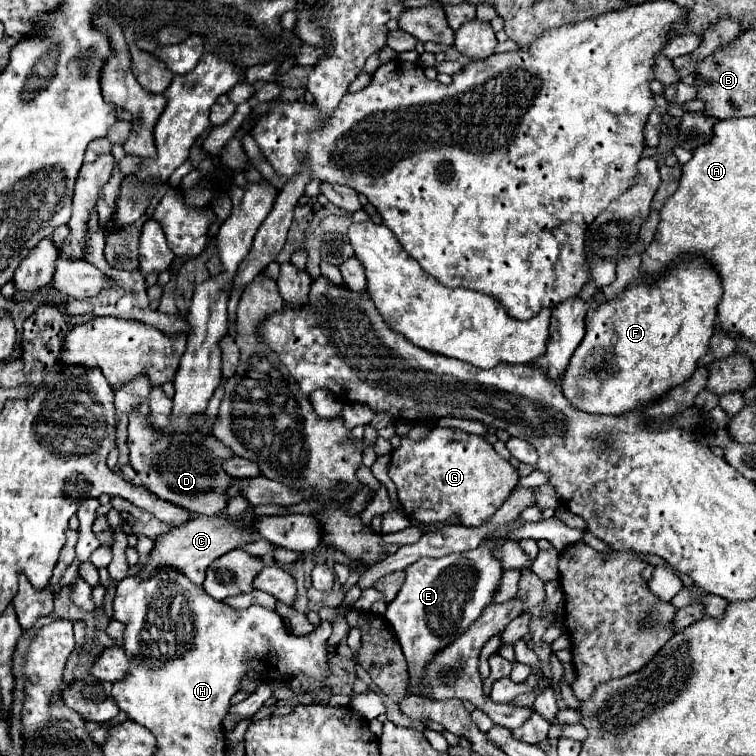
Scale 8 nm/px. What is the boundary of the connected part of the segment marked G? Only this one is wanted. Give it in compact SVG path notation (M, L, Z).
M434 427L422 441L402 437L402 445L392 451L388 475L398 489L404 511L412 519L420 523L446 523L452 517L460 517L462 525L468 527L490 519L518 485L516 469L498 457L484 437L450 427Z

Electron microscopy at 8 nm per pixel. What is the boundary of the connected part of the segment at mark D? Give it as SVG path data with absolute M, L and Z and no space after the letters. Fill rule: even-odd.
M134 407L128 416L128 447L130 449L130 465L142 479L144 487L158 495L160 499L166 499L178 507L188 509L194 515L216 515L228 507L228 487L232 485L234 477L230 477L224 469L222 463L234 457L234 451L230 447L224 447L222 441L218 441L214 435L204 435L200 431L192 433L166 433L162 429L154 429L148 425L148 419L140 415L138 407Z

